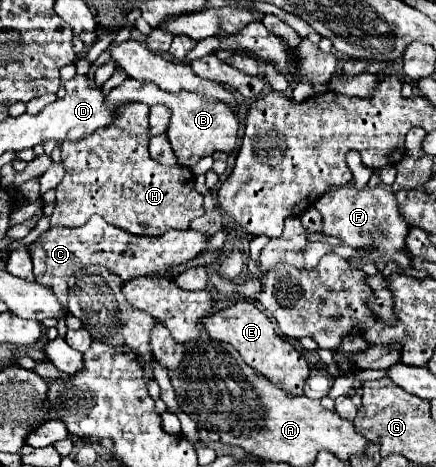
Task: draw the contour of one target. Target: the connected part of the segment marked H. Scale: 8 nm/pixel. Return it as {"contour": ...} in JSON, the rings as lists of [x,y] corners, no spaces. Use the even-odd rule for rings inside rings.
{"contour":[[[133,102],[125,106],[125,114],[113,122],[113,126],[101,128],[91,136],[79,142],[63,142],[63,158],[67,172],[63,182],[57,186],[57,206],[51,214],[53,226],[81,226],[93,214],[101,214],[109,224],[135,234],[135,236],[161,236],[167,230],[187,230],[191,220],[205,214],[203,196],[193,186],[193,172],[185,166],[163,166],[155,162],[149,152],[149,106],[141,102]]]}

